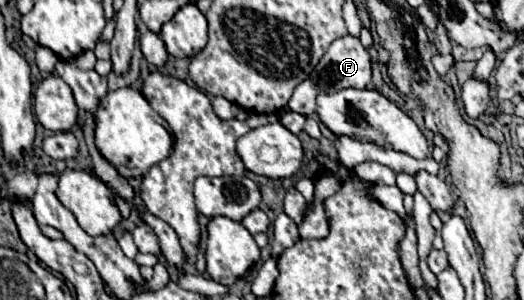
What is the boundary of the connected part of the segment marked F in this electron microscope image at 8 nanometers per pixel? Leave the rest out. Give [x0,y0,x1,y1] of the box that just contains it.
[288,36,372,116]

